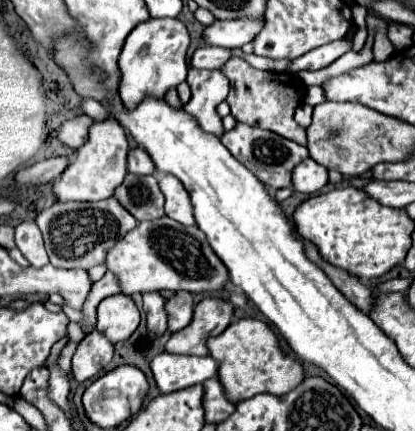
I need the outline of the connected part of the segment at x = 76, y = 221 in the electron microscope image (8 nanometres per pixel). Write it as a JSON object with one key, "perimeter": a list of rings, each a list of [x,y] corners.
{"perimeter":[[[115,197],[95,203],[55,203],[39,213],[35,221],[43,233],[51,265],[63,269],[91,269],[93,265],[101,265],[107,257],[107,251],[137,225],[137,219],[123,209]]]}

